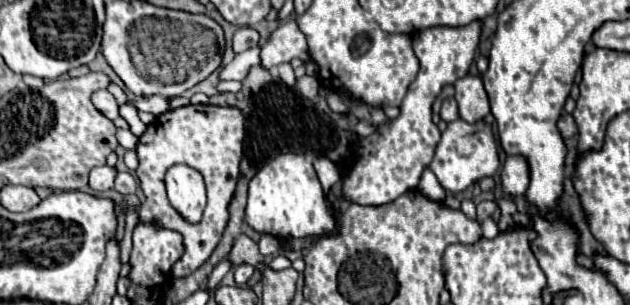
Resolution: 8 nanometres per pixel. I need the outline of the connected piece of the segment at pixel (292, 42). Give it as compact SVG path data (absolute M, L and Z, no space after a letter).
M287 22L279 28L275 28L265 44L261 46L261 66L273 68L283 62L291 62L293 58L309 60L309 50L303 32L299 30L297 22Z

